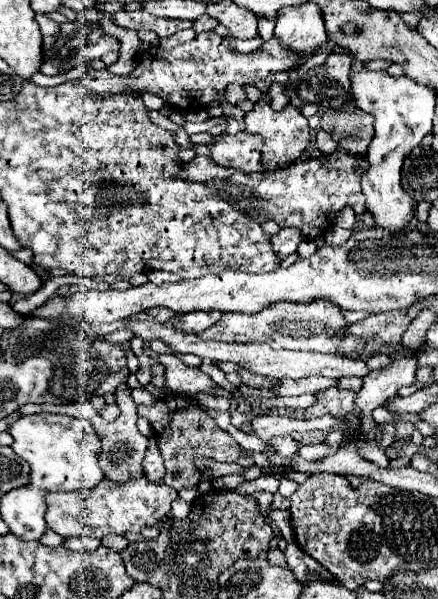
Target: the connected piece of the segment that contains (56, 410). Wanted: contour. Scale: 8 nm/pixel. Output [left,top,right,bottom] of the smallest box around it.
[18,381,148,481]

